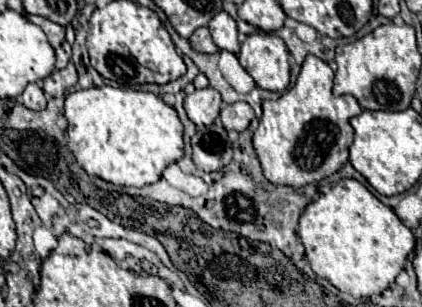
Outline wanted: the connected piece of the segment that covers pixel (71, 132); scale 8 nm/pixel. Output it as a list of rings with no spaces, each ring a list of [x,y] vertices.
[[[112,86],[76,90],[66,96],[68,148],[88,176],[116,186],[148,186],[160,180],[164,168],[184,156],[182,122],[160,96]]]

